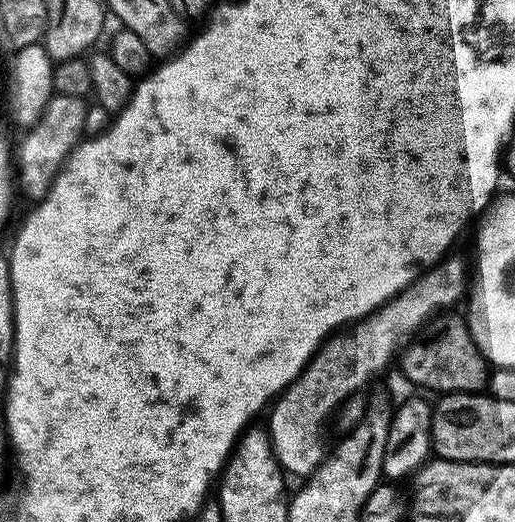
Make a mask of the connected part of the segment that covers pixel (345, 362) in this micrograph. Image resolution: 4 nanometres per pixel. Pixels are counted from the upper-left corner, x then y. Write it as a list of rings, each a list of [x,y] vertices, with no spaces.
[[[448,255],[442,261],[435,262],[399,293],[398,296],[387,301],[380,309],[375,310],[369,317],[364,317],[350,330],[348,337],[335,335],[324,344],[323,348],[312,357],[309,364],[303,368],[299,378],[292,385],[283,390],[281,396],[270,406],[271,425],[269,424],[269,438],[271,452],[284,474],[306,479],[319,468],[329,456],[327,447],[327,420],[354,395],[358,389],[363,389],[378,373],[383,373],[391,365],[391,360],[398,358],[409,345],[420,336],[423,324],[430,317],[451,309],[459,300],[466,298],[469,293],[469,273],[467,265],[459,257]]]

